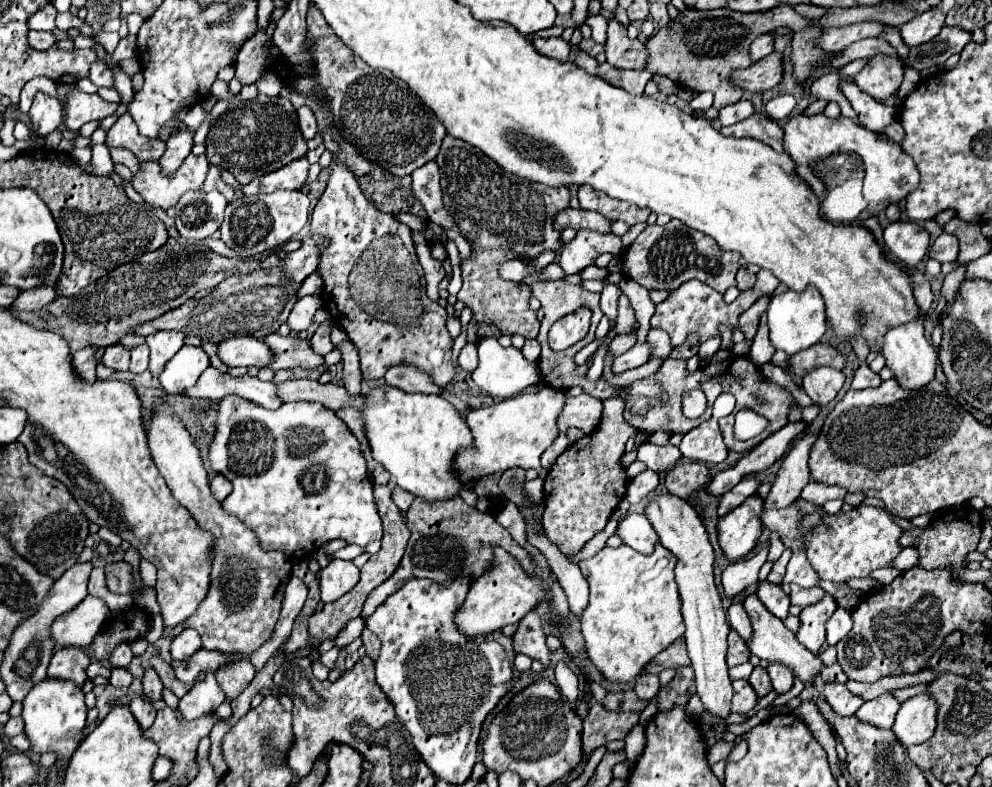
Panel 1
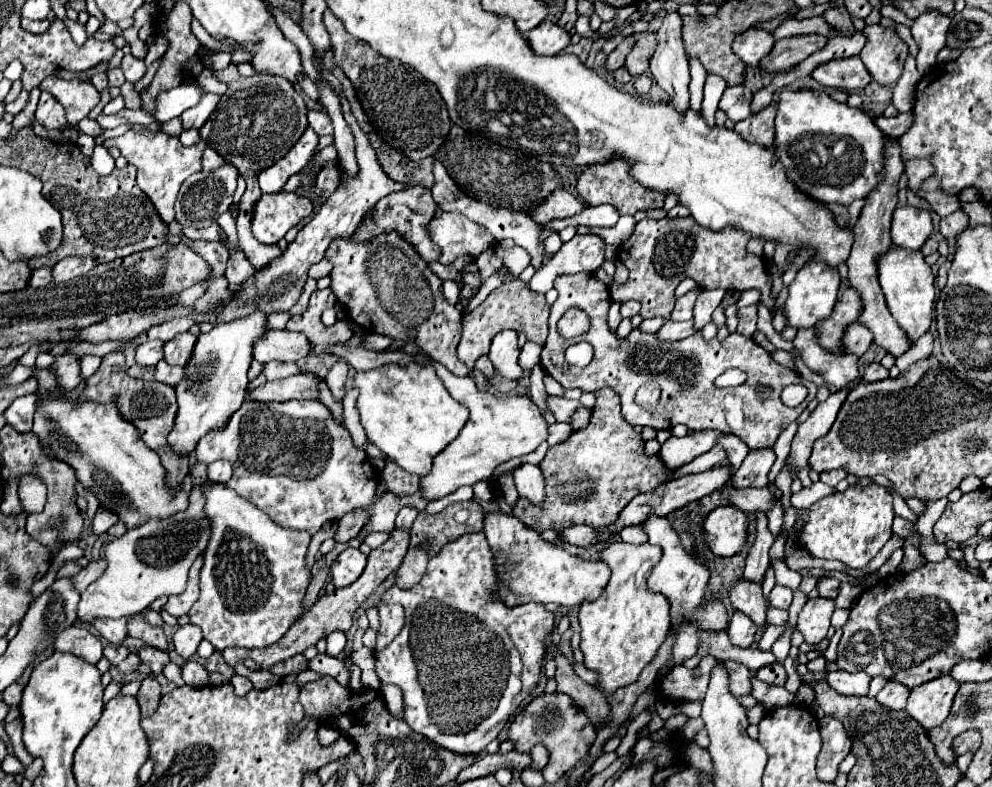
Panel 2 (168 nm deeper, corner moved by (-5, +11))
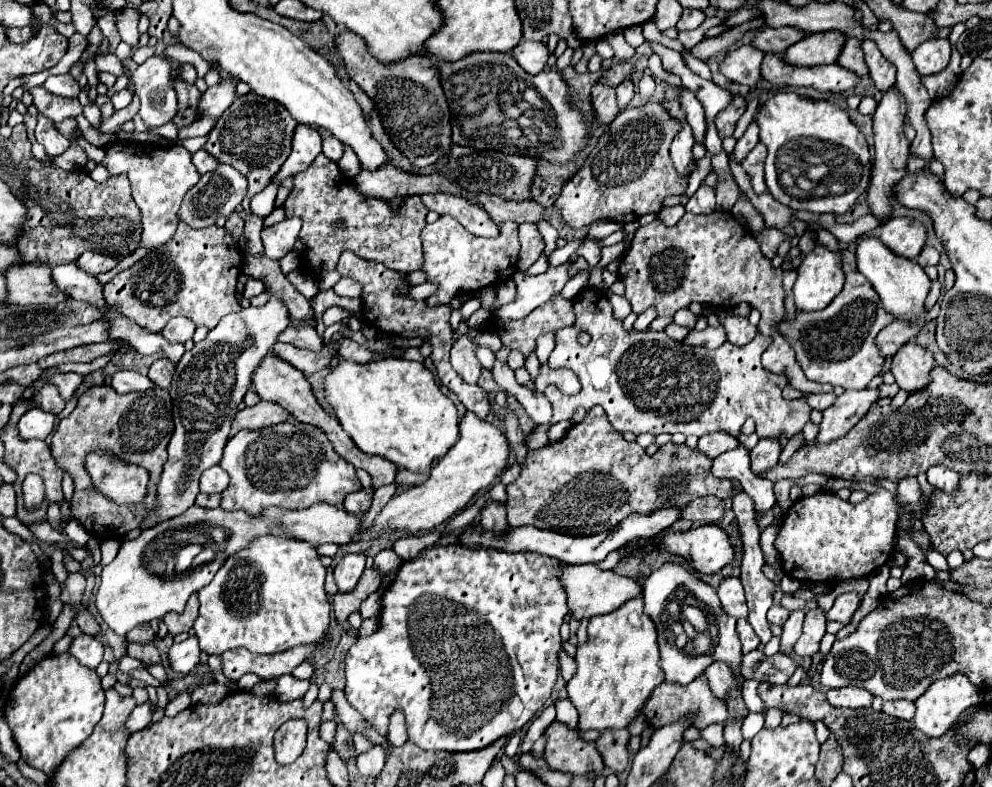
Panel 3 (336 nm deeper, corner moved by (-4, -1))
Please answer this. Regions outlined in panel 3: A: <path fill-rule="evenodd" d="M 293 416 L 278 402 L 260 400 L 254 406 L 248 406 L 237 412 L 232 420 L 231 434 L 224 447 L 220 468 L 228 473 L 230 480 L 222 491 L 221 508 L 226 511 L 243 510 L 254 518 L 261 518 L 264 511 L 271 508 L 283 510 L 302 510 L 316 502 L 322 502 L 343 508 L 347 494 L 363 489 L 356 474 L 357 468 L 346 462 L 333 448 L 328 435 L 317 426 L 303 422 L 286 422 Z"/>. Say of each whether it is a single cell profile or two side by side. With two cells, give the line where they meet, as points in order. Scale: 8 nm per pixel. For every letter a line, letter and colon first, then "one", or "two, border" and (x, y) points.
A: two, border (284, 421), (273, 425), (265, 425), (258, 429), (239, 429), (229, 437)

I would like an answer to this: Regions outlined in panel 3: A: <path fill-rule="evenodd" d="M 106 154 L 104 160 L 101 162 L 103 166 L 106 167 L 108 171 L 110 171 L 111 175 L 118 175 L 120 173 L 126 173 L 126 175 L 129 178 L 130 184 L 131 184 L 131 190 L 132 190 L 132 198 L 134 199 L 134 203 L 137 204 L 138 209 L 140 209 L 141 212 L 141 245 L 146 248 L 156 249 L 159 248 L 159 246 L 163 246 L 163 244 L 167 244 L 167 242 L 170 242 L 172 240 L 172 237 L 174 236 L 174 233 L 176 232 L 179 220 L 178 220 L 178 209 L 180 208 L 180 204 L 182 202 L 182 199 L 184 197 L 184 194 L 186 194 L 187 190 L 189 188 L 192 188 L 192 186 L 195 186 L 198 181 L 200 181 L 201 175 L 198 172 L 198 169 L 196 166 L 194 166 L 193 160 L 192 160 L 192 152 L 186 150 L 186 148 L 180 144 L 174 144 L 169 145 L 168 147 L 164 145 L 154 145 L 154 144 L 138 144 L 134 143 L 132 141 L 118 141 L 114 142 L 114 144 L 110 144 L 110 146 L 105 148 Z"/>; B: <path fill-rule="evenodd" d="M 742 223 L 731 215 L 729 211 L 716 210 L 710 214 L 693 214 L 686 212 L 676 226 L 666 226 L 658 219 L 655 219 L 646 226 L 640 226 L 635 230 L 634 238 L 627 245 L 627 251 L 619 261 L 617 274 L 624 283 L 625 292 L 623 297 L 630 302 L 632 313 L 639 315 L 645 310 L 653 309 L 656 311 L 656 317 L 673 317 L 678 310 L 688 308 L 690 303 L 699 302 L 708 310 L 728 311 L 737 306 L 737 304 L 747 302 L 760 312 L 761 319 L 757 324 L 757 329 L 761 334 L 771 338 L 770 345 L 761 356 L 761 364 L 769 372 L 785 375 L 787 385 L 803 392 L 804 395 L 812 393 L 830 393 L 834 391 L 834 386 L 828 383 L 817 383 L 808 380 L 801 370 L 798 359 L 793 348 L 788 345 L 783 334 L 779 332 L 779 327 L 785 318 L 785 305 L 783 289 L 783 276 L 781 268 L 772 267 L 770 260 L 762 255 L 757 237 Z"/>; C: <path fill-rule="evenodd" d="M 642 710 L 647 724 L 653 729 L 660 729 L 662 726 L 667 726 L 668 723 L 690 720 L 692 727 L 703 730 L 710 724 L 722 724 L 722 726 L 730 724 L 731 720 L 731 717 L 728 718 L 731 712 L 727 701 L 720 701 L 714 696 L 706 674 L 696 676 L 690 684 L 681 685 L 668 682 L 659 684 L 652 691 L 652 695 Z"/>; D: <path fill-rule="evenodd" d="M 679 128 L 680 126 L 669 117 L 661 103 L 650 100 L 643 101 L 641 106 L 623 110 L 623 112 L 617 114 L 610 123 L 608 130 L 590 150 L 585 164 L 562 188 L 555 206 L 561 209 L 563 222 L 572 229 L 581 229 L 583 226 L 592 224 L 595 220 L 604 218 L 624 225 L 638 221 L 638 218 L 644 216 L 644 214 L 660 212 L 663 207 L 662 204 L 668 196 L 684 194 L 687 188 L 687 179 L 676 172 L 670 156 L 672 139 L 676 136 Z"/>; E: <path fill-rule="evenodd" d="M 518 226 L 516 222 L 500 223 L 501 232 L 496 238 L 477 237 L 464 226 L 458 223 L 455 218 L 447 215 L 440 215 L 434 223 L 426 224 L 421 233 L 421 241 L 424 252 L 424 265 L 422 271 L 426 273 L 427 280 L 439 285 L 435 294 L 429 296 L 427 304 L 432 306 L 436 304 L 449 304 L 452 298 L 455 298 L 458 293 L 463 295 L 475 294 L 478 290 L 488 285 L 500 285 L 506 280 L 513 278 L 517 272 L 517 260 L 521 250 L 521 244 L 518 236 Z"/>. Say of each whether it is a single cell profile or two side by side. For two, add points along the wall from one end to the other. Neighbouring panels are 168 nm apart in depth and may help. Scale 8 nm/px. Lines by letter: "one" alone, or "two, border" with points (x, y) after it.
A: one
B: one
C: one
D: one
E: one

